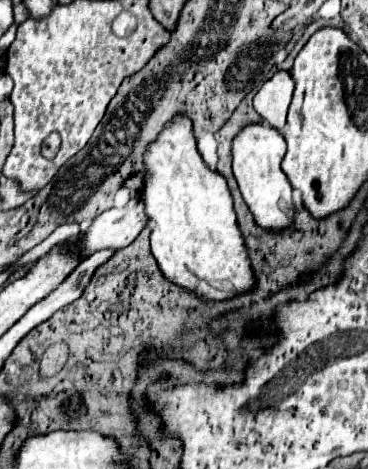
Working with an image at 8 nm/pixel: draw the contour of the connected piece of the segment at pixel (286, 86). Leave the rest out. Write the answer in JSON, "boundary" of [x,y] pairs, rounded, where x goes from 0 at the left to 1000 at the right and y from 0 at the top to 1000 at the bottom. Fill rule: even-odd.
{"boundary":[[[755,154],[728,175],[717,175],[707,196],[690,205],[690,235],[761,286],[772,286],[793,192],[799,192],[799,175],[788,158]]]}

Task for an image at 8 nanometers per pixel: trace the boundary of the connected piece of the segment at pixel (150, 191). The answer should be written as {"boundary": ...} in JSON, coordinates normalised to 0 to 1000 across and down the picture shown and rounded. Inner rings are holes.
{"boundary":[[[478,247],[429,290],[429,299],[397,324],[397,392],[386,405],[386,422],[397,431],[397,456],[408,461],[402,482],[413,486],[408,520],[413,542],[429,559],[440,588],[533,627],[560,644],[609,644],[630,640],[636,631],[668,627],[690,614],[696,588],[679,567],[679,546],[668,529],[668,512],[641,473],[641,452],[630,435],[625,405],[614,384],[592,371],[565,362],[549,333],[538,328],[527,290],[522,290],[522,260],[505,247]]]}

